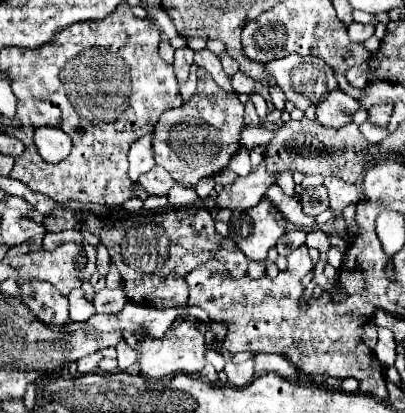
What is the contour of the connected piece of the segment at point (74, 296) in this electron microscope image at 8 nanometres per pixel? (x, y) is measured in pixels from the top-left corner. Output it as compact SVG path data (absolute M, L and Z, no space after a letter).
M73 289L67 295L67 301L69 301L69 315L73 321L85 323L91 315L95 315L95 307L91 301L87 301L83 289Z

